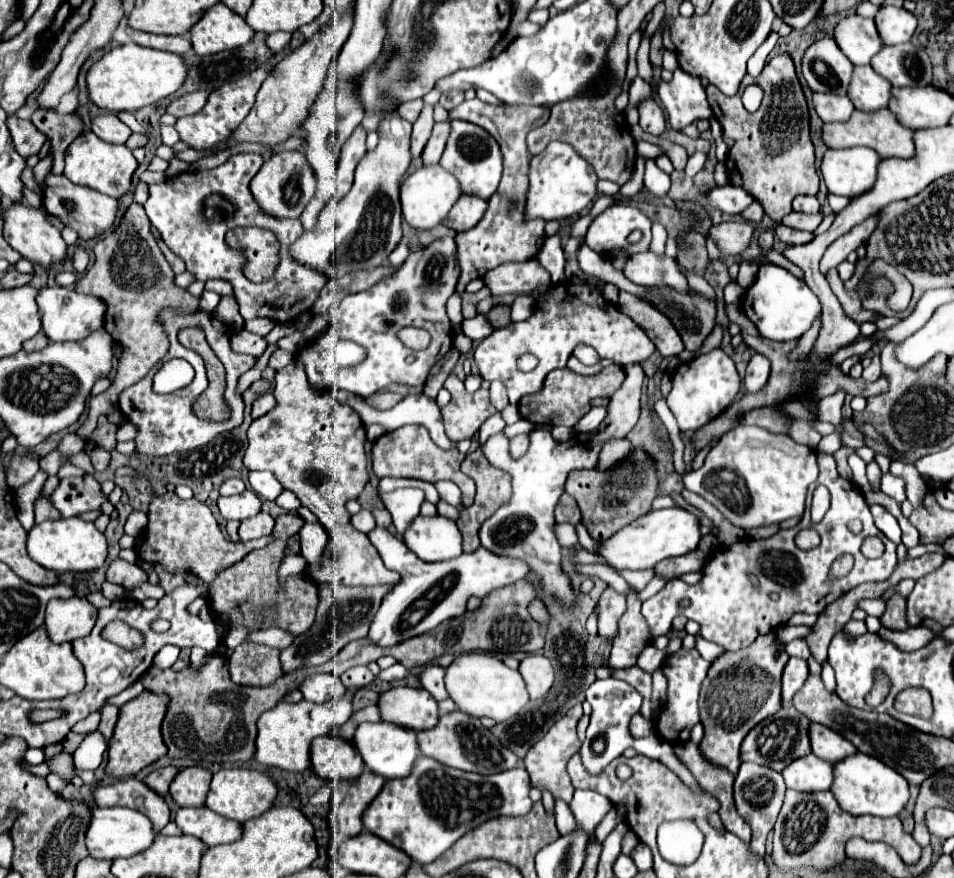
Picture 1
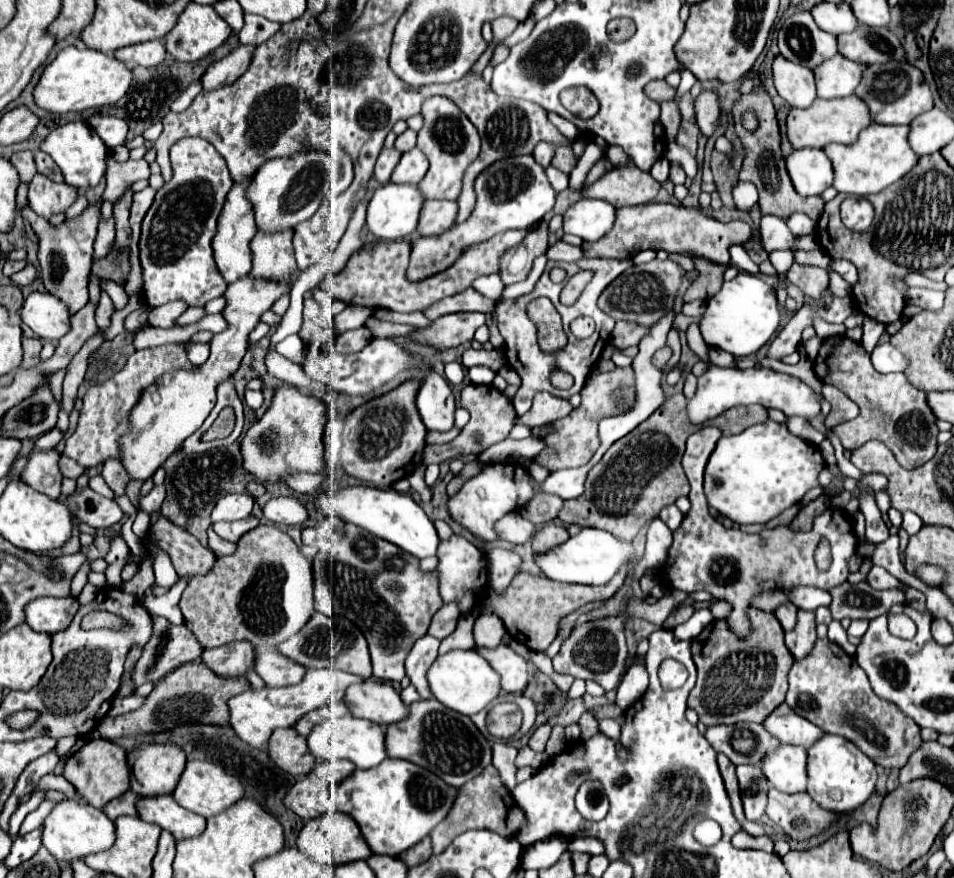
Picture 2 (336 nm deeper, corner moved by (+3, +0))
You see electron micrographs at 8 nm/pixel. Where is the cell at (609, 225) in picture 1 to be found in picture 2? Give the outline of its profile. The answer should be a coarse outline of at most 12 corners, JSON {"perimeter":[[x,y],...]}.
{"perimeter":[[582,198],[564,214],[564,232],[584,242],[614,226],[616,208]]}

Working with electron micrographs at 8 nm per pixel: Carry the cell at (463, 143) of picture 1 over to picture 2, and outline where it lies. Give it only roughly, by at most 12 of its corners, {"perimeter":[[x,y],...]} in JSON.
{"perimeter":[[446,96],[422,104],[416,146],[424,198],[456,200],[480,152],[474,124]]}

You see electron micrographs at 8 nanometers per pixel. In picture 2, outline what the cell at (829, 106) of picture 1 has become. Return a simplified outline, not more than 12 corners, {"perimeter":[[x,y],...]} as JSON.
{"perimeter":[[778,54],[772,76],[778,94],[796,108],[816,98],[812,70]]}

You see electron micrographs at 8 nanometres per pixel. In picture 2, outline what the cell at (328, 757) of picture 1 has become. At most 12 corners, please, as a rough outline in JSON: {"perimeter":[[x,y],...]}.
{"perimeter":[[276,728],[270,760],[292,776],[314,766],[306,740],[294,728]]}

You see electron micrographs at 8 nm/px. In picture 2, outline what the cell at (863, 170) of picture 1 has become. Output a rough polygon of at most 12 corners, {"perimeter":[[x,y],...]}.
{"perimeter":[[818,148],[794,150],[786,170],[800,196],[832,186],[834,170]]}

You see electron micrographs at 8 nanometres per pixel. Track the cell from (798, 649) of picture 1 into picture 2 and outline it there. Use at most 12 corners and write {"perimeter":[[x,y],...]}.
{"perimeter":[[792,602],[774,610],[782,628],[788,632],[796,624],[796,608]]}

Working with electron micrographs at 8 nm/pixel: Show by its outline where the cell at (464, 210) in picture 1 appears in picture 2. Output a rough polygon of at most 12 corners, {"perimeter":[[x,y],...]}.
{"perimeter":[[426,200],[418,220],[420,236],[446,232],[456,202]]}

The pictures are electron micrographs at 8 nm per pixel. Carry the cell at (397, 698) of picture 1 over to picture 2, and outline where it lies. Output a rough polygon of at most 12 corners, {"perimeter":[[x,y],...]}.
{"perimeter":[[350,684],[344,704],[352,716],[380,726],[408,712],[390,684]]}

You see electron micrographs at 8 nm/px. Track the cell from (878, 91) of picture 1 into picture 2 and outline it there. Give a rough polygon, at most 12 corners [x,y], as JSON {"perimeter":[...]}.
{"perimeter":[[842,54],[814,68],[820,98],[854,94],[864,66]]}

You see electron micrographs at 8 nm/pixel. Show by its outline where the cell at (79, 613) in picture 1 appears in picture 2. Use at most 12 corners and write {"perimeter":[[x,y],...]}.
{"perimeter":[[36,598],[26,604],[26,624],[54,634],[70,624],[76,598]]}

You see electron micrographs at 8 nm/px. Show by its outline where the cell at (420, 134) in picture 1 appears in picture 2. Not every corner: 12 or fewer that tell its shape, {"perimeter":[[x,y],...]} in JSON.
{"perimeter":[[384,148],[376,160],[374,178],[380,184],[390,176],[400,160],[400,152]]}

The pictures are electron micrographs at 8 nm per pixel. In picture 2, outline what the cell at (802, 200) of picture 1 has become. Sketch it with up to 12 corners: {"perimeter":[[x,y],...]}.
{"perimeter":[[804,214],[790,216],[792,234],[804,236],[816,230],[816,222]]}

